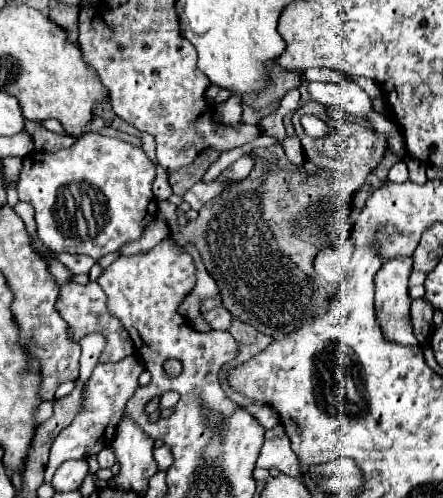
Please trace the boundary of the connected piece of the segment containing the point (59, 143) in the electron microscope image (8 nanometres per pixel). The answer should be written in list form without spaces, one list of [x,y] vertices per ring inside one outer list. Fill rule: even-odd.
[[[31,120],[27,122],[27,132],[35,138],[35,148],[43,150],[43,152],[57,152],[61,148],[73,146],[73,142],[75,142],[75,138],[63,136],[63,134],[53,134],[53,132],[41,128],[39,124],[31,122]]]

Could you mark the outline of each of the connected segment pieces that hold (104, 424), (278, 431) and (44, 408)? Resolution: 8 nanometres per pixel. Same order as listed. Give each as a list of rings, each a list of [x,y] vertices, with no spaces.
[[[133,354],[123,358],[117,364],[97,364],[97,368],[93,370],[93,374],[87,382],[83,412],[75,418],[75,422],[71,426],[61,430],[53,440],[53,446],[49,452],[49,462],[45,468],[45,482],[51,482],[51,478],[53,478],[55,470],[61,466],[61,462],[83,459],[91,454],[97,455],[107,444],[111,444],[113,434],[115,434],[115,426],[123,418],[125,404],[139,388],[137,378],[141,376],[143,370],[145,370],[145,366],[143,366],[141,358],[139,356],[135,358]]]
[[[281,424],[265,432],[265,444],[261,448],[257,466],[259,468],[267,468],[267,470],[275,468],[277,472],[283,472],[287,476],[293,476],[293,478],[305,482],[303,468],[301,468],[295,452],[291,450],[289,438],[287,438],[287,434],[285,434]]]
[[[53,398],[53,400],[47,400],[47,402],[43,402],[41,406],[39,406],[39,410],[37,410],[37,414],[35,414],[35,420],[37,420],[37,424],[41,424],[41,422],[45,422],[51,414],[53,414],[53,404],[57,402],[57,398]]]

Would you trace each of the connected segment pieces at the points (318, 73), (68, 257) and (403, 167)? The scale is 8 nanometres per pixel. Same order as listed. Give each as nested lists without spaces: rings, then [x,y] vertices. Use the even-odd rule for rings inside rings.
[[[309,68],[307,72],[303,72],[303,76],[311,82],[311,80],[321,80],[321,82],[341,82],[343,76],[339,72],[327,70],[327,68]]]
[[[61,252],[57,254],[57,260],[71,272],[71,274],[89,274],[91,266],[95,264],[93,258],[89,256],[79,256],[79,254],[67,254],[67,252]]]
[[[401,160],[389,170],[389,182],[405,182],[405,180],[409,180],[409,174],[407,174],[407,164]]]

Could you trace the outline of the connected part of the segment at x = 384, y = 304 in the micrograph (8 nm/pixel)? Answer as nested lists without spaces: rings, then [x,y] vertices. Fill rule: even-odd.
[[[403,256],[403,258],[393,258],[393,260],[385,262],[375,276],[375,310],[377,310],[377,318],[381,322],[381,330],[387,340],[397,342],[397,344],[405,344],[405,346],[419,344],[417,338],[413,336],[411,322],[409,322],[411,296],[409,296],[407,284],[409,284],[411,270],[413,270],[413,258]]]

